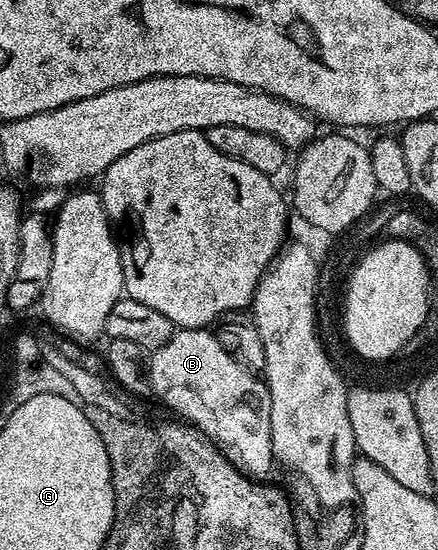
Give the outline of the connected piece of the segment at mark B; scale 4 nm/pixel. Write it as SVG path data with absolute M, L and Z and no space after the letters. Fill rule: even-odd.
M176 329L175 335L160 350L154 351L149 358L149 381L154 397L167 398L179 392L187 394L199 405L207 409L207 418L194 419L197 427L207 440L215 445L243 475L252 480L266 479L271 466L276 465L273 452L273 432L271 431L271 397L267 391L266 381L246 370L217 340L217 336L210 329L185 330Z

